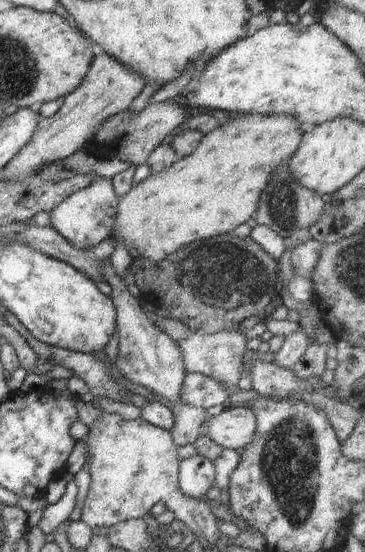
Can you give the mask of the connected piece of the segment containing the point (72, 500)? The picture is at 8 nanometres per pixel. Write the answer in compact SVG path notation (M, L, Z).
M72 480L66 484L63 498L46 507L38 523L39 528L41 528L45 535L53 533L54 529L57 529L59 525L68 521L69 514L73 512L73 508L76 506L77 495L77 483Z

